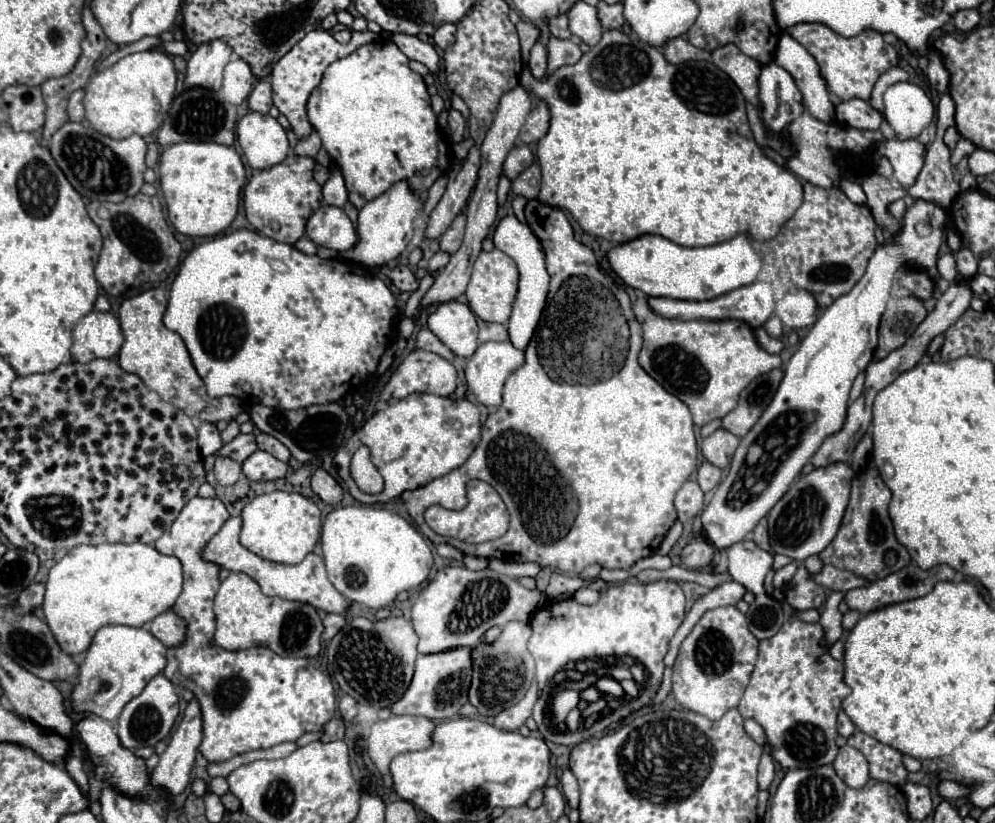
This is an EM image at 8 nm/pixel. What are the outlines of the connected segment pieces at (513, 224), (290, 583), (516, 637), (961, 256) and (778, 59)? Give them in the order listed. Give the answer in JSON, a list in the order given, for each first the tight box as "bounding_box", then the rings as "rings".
[{"bounding_box":[494,215,548,349],"rings":[[[506,215],[500,219],[496,231],[494,231],[494,247],[504,251],[508,257],[512,257],[520,269],[520,283],[518,283],[518,295],[514,301],[512,317],[508,321],[508,333],[510,333],[510,343],[516,345],[516,349],[526,349],[530,343],[534,329],[540,321],[544,303],[546,303],[546,293],[548,293],[548,271],[544,265],[544,253],[540,249],[540,241],[536,241],[536,235],[528,229],[526,223],[518,221],[514,215]]]},{"bounding_box":[204,517,348,615],"rings":[[[230,517],[222,529],[210,539],[210,543],[204,549],[204,559],[216,563],[222,569],[228,571],[242,571],[248,577],[252,577],[264,595],[270,597],[280,597],[280,599],[290,599],[290,601],[302,601],[302,603],[310,603],[314,609],[324,611],[324,613],[338,613],[344,615],[348,611],[348,601],[342,593],[336,591],[336,587],[328,581],[326,577],[326,567],[324,567],[324,559],[320,555],[306,555],[306,559],[298,565],[282,565],[282,563],[272,563],[266,561],[258,555],[254,555],[252,551],[248,551],[246,547],[240,545],[240,525],[242,519],[240,517]]]},{"bounding_box":[468,621,534,717],"rings":[[[510,621],[502,635],[496,639],[496,643],[478,643],[474,647],[474,677],[468,691],[468,701],[478,707],[480,715],[494,717],[500,713],[500,709],[506,709],[510,705],[516,705],[528,691],[530,681],[534,679],[534,661],[526,647],[530,639],[530,625],[522,621]]]},{"bounding_box":[954,247,978,279],"rings":[[[962,247],[958,253],[954,253],[954,259],[958,265],[958,273],[964,279],[970,279],[978,273],[978,257],[968,247]]]},{"bounding_box":[774,33,834,121],"rings":[[[782,33],[779,38],[774,63],[784,67],[792,75],[812,117],[820,121],[834,119],[834,105],[828,99],[828,89],[824,79],[820,77],[820,69],[814,57],[788,33]]]}]

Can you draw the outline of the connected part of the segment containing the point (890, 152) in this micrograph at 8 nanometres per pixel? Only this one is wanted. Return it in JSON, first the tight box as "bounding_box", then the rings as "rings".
{"bounding_box":[874,139,924,187],"rings":[[[886,139],[878,145],[874,157],[888,157],[892,163],[892,177],[890,181],[900,187],[914,185],[922,163],[924,163],[924,145],[918,139]]]}

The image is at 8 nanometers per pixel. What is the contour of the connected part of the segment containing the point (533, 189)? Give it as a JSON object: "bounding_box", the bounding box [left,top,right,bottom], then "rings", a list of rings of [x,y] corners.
{"bounding_box":[512,161,540,197],"rings":[[[534,161],[524,173],[520,173],[520,177],[516,177],[512,181],[512,191],[514,195],[522,195],[522,197],[538,197],[540,191],[540,165]]]}

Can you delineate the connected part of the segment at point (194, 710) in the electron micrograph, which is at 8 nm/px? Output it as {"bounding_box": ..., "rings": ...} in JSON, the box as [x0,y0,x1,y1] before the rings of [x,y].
{"bounding_box":[152,699,202,795],"rings":[[[196,699],[188,701],[184,717],[174,731],[168,749],[160,755],[160,763],[152,771],[152,785],[166,789],[168,795],[178,795],[190,781],[190,769],[202,741],[202,713]]]}

